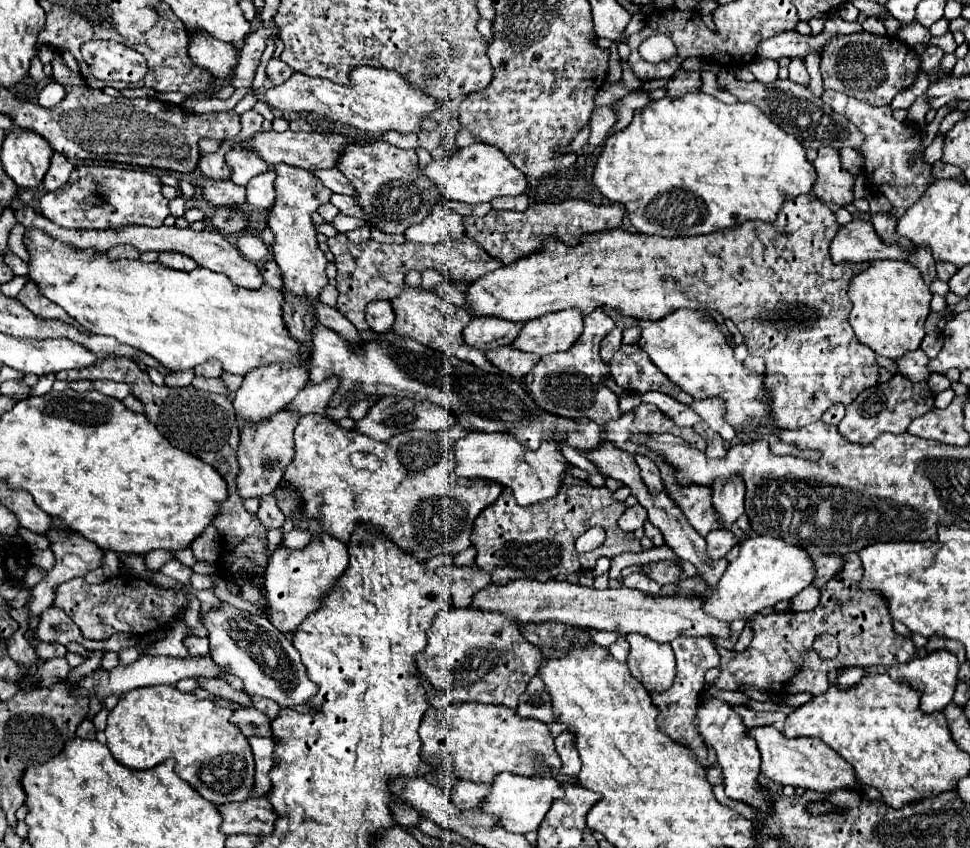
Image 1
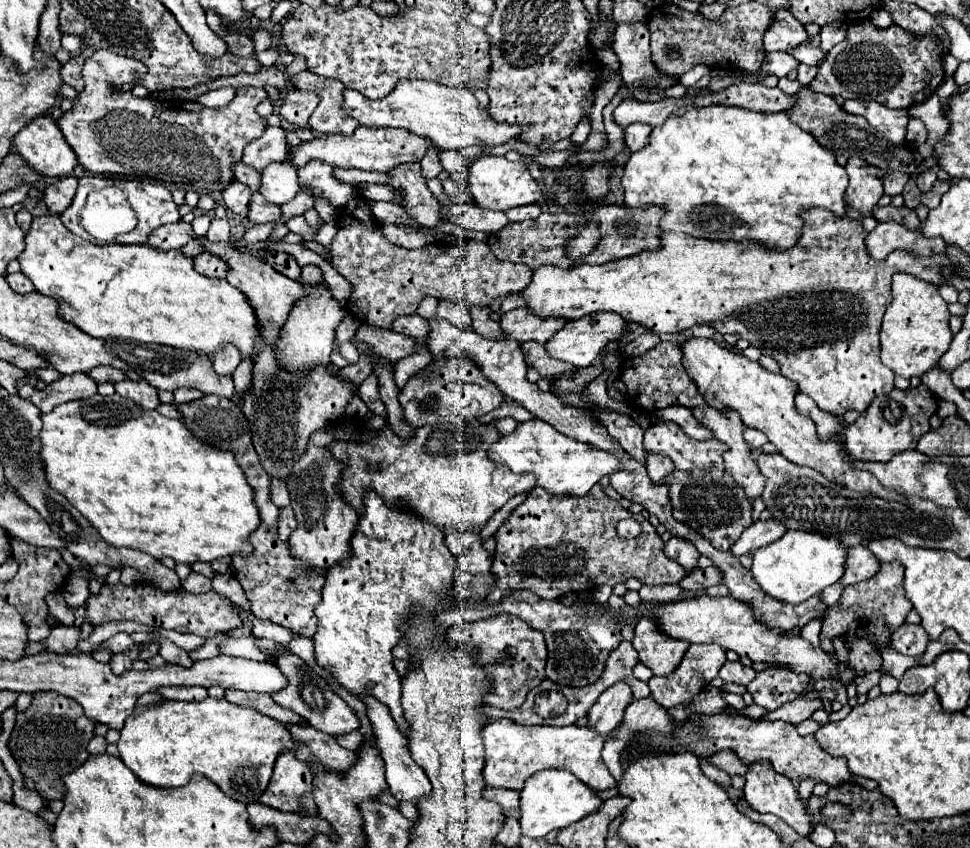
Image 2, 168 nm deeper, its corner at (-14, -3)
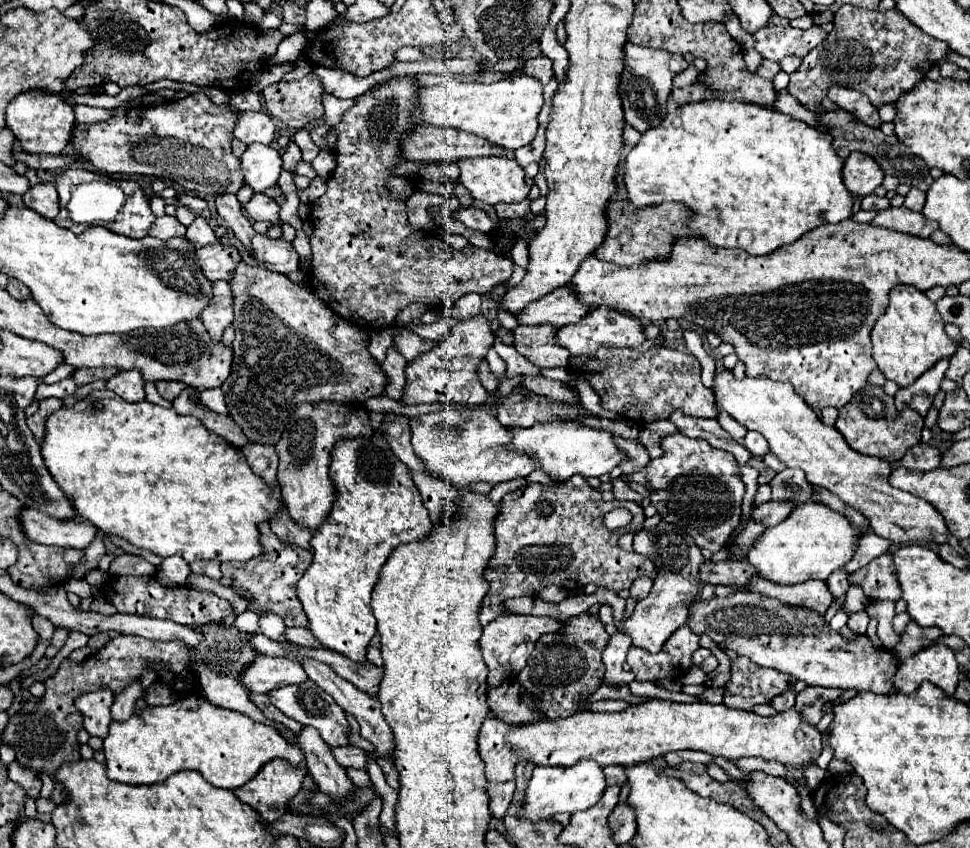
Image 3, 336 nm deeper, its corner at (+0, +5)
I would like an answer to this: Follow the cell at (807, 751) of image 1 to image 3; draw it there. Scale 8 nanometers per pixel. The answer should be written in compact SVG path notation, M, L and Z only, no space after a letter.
M650 699L620 713L578 711L566 719L542 719L520 727L510 727L494 717L488 717L482 723L478 737L478 751L486 763L486 777L488 781L498 783L514 779L514 765L520 759L530 759L536 765L566 767L586 757L598 761L602 767L608 767L636 765L680 749L722 755L732 761L740 757L762 757L780 761L788 767L800 767L818 759L822 753L822 733L816 725L802 721L802 715L796 709L786 709L774 717L760 717L756 713L734 711L722 703L672 703Z

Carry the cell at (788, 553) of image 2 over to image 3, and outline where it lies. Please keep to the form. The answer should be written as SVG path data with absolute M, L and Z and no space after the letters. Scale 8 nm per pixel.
M812 499L798 505L794 513L776 527L766 529L766 533L758 539L758 545L750 549L748 561L758 569L760 577L782 585L796 585L808 579L828 579L830 573L852 559L860 537L862 533L852 527L842 513L836 513Z

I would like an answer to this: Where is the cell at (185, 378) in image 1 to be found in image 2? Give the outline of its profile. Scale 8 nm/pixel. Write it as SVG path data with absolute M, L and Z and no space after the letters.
M178 389L178 391L174 391L174 403L188 403L192 399L198 399L198 397L202 397L202 393L196 391L196 389Z

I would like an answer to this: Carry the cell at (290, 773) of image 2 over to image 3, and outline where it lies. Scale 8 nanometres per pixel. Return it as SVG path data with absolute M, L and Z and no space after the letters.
M274 759L266 763L246 785L234 789L234 793L240 801L258 811L264 821L274 823L286 813L284 801L294 797L306 775L308 771L304 767L294 769L292 765L286 765L286 761Z

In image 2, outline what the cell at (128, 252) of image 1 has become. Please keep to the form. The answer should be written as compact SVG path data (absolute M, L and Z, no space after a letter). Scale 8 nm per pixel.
M178 221L178 223L166 225L166 227L154 229L148 237L148 245L168 251L168 249L180 249L182 245L186 245L192 239L194 239L192 227L184 221Z

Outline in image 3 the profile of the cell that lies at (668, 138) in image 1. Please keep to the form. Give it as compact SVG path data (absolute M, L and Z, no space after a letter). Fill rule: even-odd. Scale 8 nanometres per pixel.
M714 99L714 101L686 103L680 109L674 109L672 113L668 113L668 117L664 117L664 121L656 129L650 129L646 135L642 135L640 143L634 145L632 151L626 157L624 183L626 183L626 189L628 189L628 199L636 207L660 205L660 203L666 203L666 201L684 203L686 207L690 207L694 211L694 217L690 219L690 229L694 229L694 233L698 233L704 239L708 239L712 245L728 247L728 249L744 249L750 255L768 255L768 253L776 251L782 245L794 243L806 231L816 229L822 223L840 223L840 221L844 221L844 219L848 219L852 215L854 199L852 199L850 191L844 187L842 167L844 167L844 159L832 147L832 137L830 135L818 133L816 129L810 129L808 125L802 125L802 121L794 121L792 117L786 117L786 115L782 115L778 111L768 111L768 109L762 109L758 105L750 105L750 103L736 103L736 101L730 103L730 101ZM742 233L750 235L750 243L748 245L738 245L738 237Z

